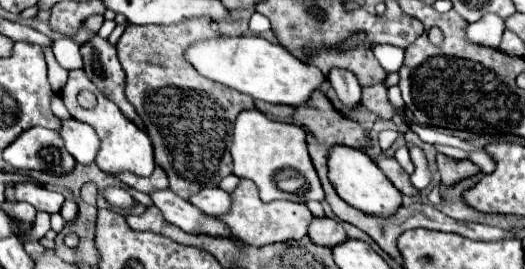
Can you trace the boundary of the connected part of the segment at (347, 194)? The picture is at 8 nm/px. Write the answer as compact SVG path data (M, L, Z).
M332 145L328 151L328 179L336 193L356 209L368 211L370 215L392 215L402 205L402 193L388 183L388 177L376 167L376 163L358 149L346 145Z

